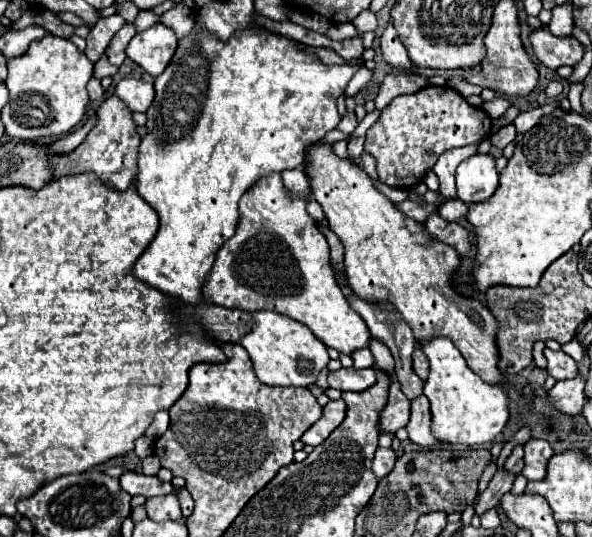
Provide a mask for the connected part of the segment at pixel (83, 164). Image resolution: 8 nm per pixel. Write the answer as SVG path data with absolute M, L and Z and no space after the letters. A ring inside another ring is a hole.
M110 96L100 104L96 112L96 126L90 130L86 140L76 150L68 154L54 154L50 158L52 178L94 172L106 186L114 190L126 190L138 174L138 168L136 168L138 144L140 144L140 136L136 134L132 112L122 104L118 96Z

